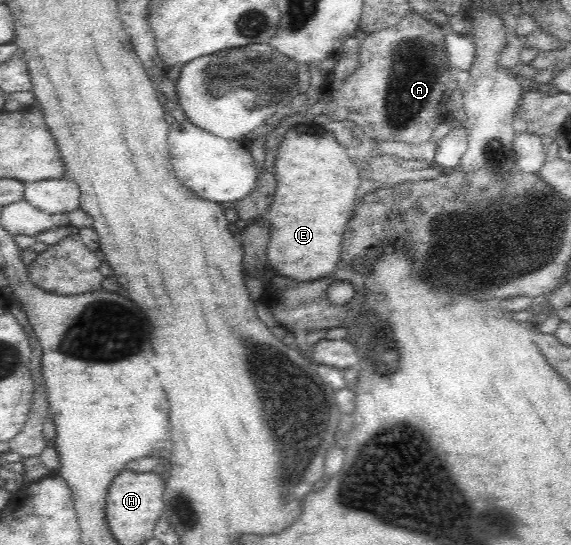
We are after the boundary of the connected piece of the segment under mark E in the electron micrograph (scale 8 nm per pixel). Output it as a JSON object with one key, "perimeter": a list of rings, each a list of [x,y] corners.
{"perimeter":[[[297,124],[296,127],[289,127],[284,140],[280,142],[274,175],[276,175],[278,187],[266,213],[266,219],[270,221],[270,227],[272,227],[270,241],[266,247],[270,265],[278,273],[288,275],[289,279],[298,282],[314,281],[314,279],[330,275],[340,261],[346,223],[350,221],[352,209],[356,205],[356,191],[360,187],[360,171],[356,163],[350,159],[348,151],[336,141],[336,137],[330,130],[320,135],[310,135],[300,131]]]}

